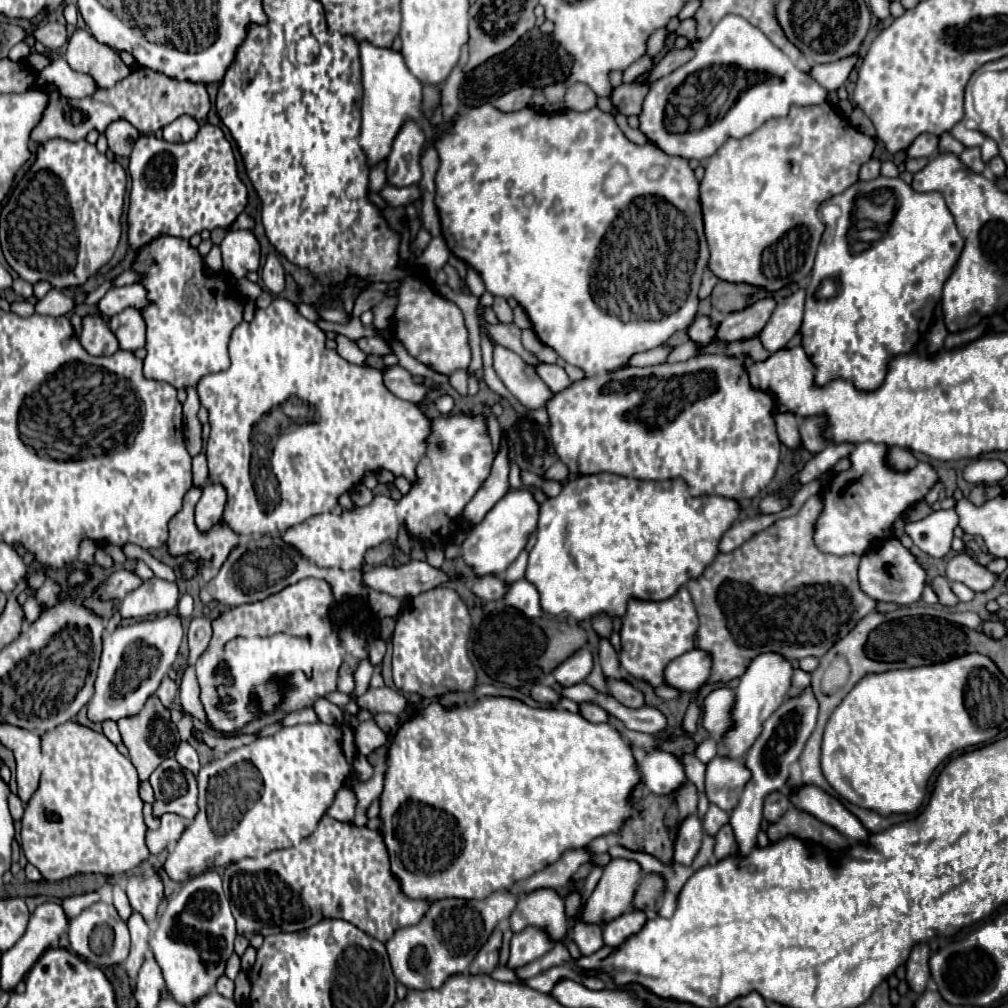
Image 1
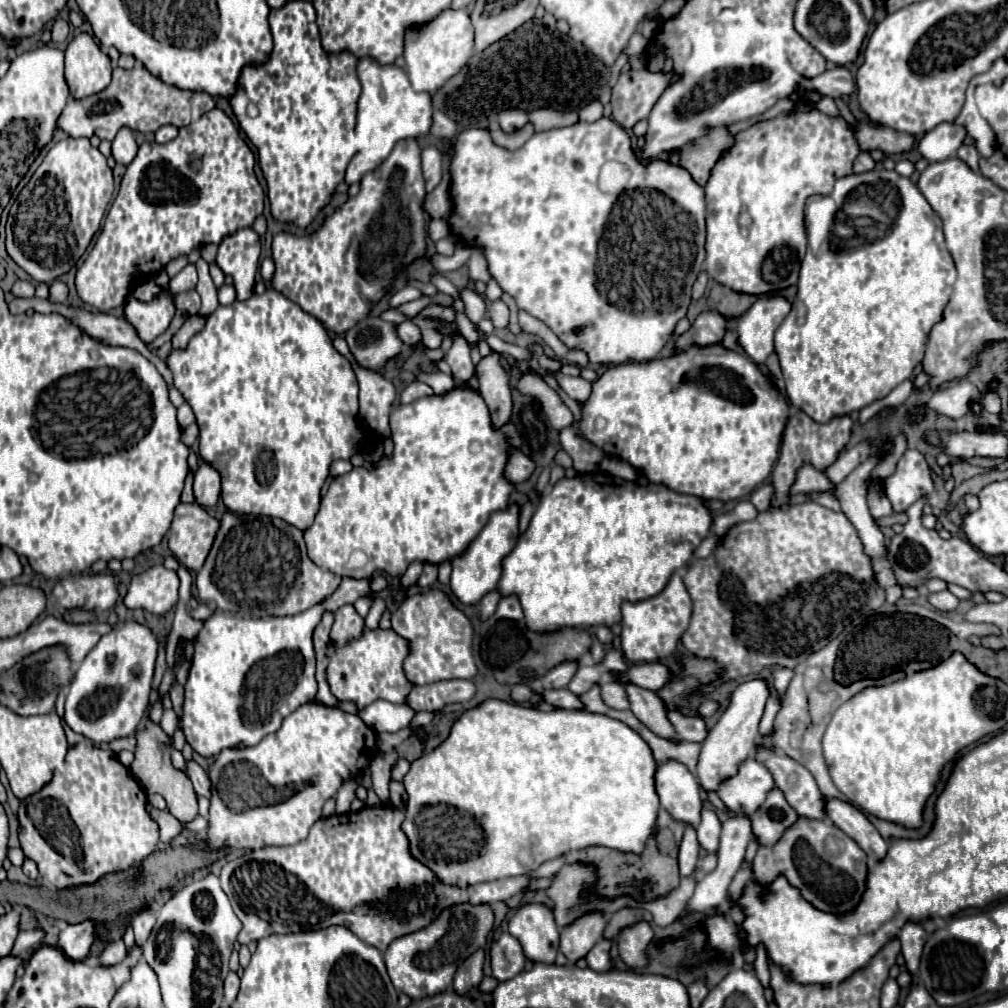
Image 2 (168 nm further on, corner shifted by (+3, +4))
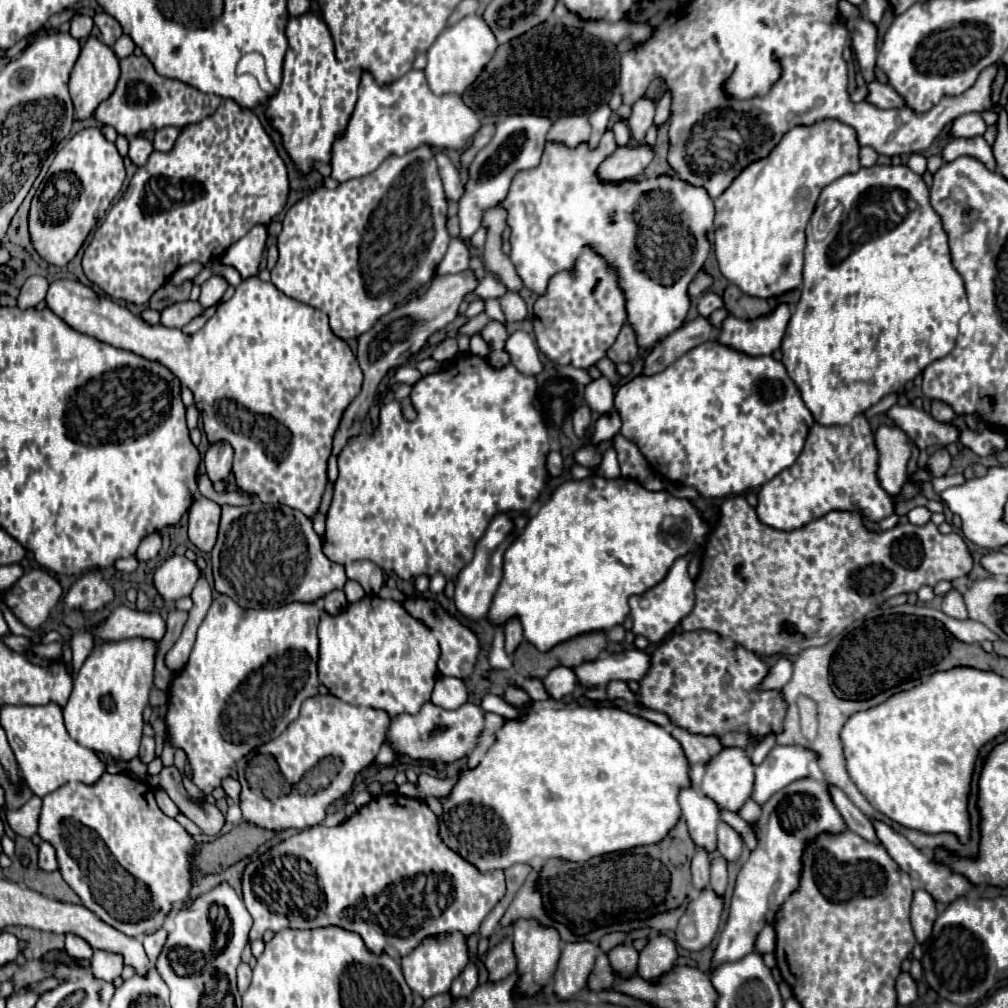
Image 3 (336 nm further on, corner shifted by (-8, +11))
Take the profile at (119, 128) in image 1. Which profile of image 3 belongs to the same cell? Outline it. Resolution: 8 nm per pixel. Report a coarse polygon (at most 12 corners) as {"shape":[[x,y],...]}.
{"shape":[[130,140],[130,160],[140,168],[152,154],[152,142]]}

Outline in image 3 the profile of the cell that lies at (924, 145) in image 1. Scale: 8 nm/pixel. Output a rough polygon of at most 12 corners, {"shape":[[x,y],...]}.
{"shape":[[968,112],[952,124],[952,136],[972,138],[986,132],[980,112]]}

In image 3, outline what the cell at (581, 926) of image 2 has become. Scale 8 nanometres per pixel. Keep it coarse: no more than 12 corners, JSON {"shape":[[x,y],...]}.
{"shape":[[564,944],[554,994],[570,1000],[594,968],[598,946]]}

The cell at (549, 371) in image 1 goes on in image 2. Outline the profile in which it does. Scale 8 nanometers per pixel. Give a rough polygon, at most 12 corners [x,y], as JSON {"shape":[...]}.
{"shape":[[553,375],[559,387],[575,401],[589,397],[591,383],[581,377]]}

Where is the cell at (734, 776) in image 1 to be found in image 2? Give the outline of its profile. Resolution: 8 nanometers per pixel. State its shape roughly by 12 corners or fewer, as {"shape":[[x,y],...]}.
{"shape":[[755,759],[721,781],[731,813],[751,815],[775,783]]}

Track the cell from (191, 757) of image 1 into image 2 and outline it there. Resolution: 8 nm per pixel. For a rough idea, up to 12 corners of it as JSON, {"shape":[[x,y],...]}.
{"shape":[[195,759],[187,761],[185,773],[195,793],[209,797],[209,777]]}

